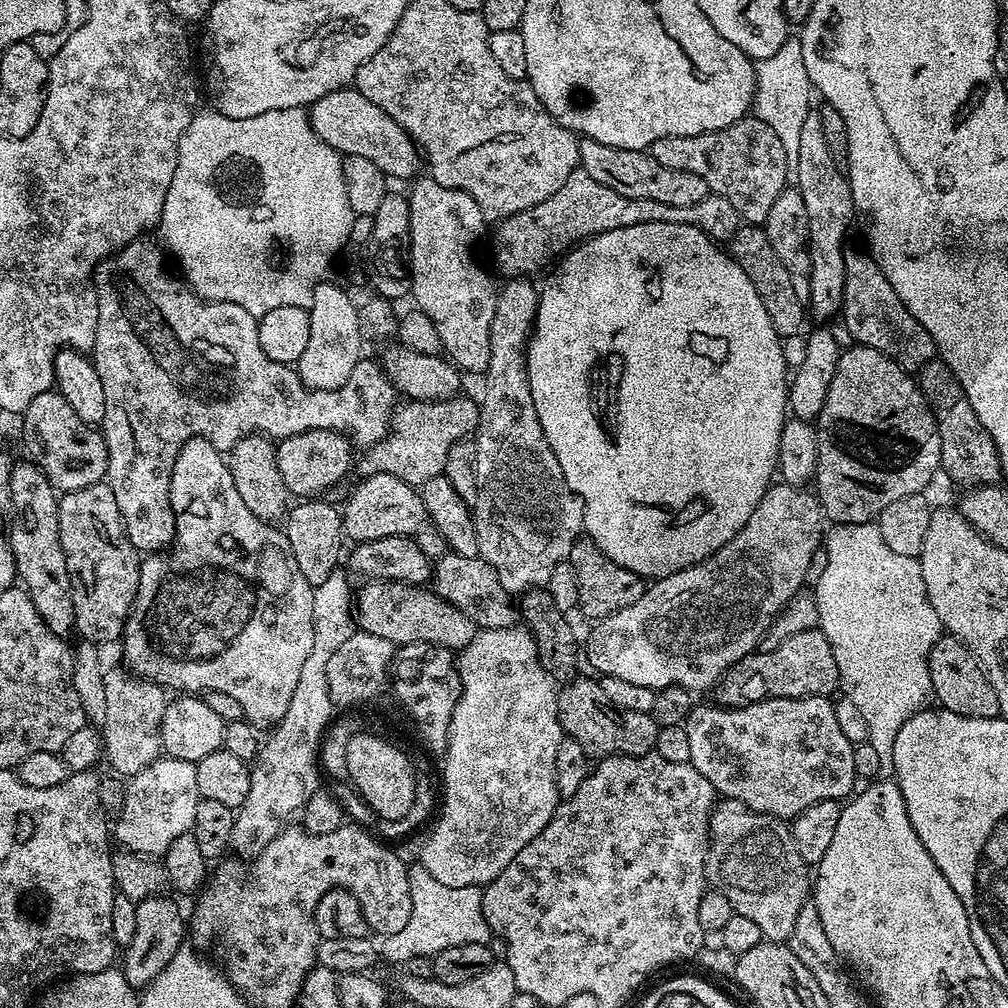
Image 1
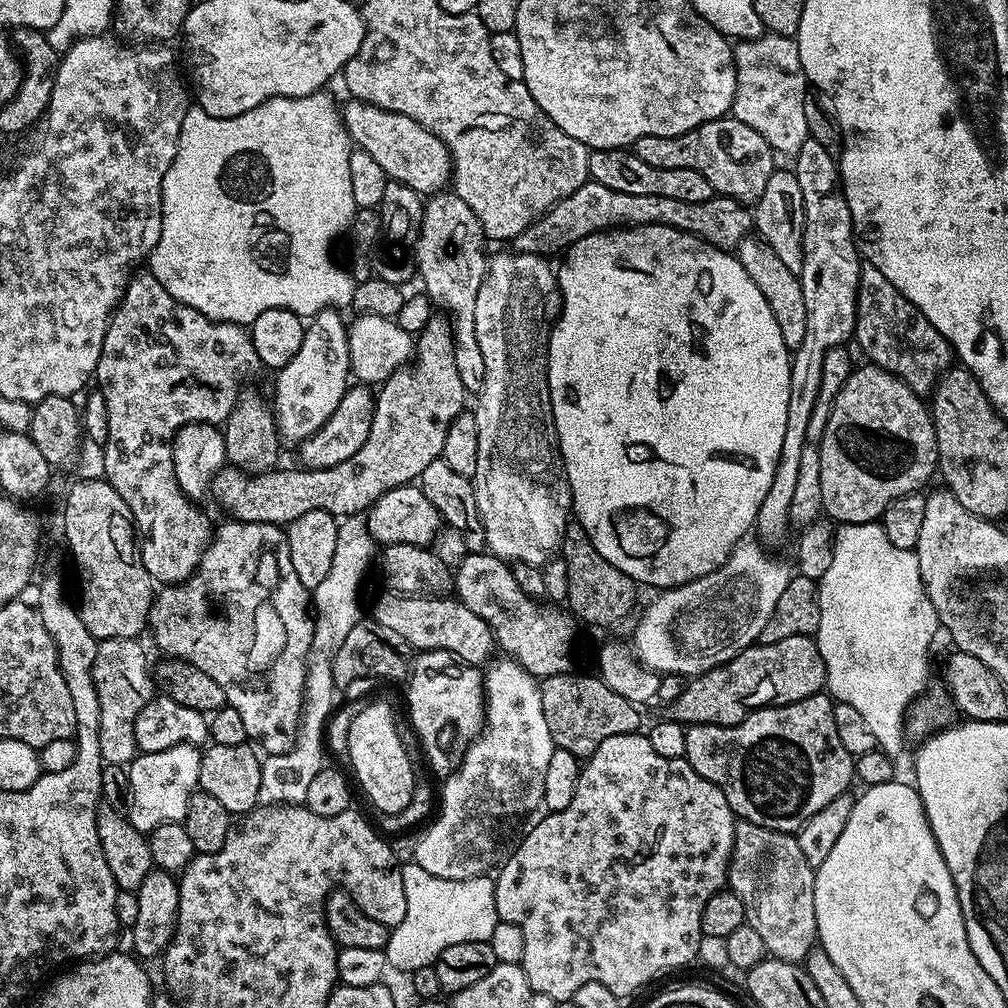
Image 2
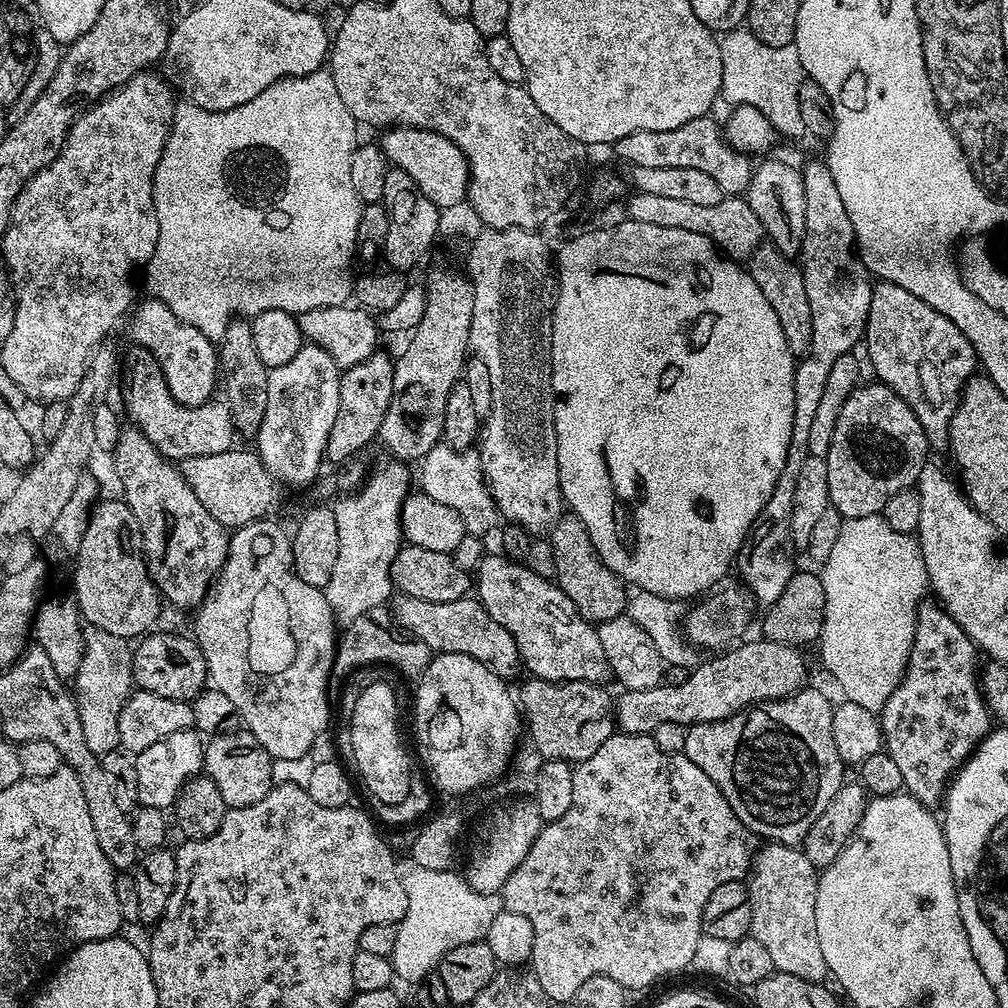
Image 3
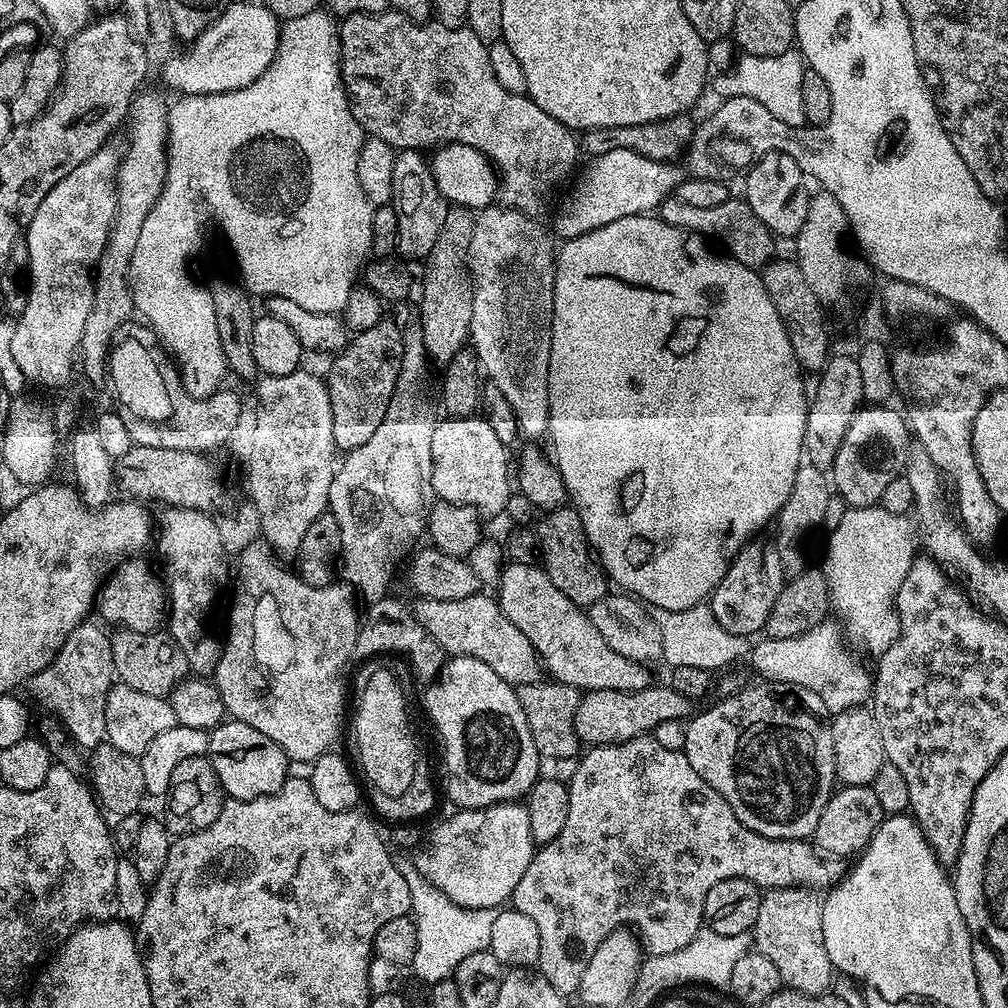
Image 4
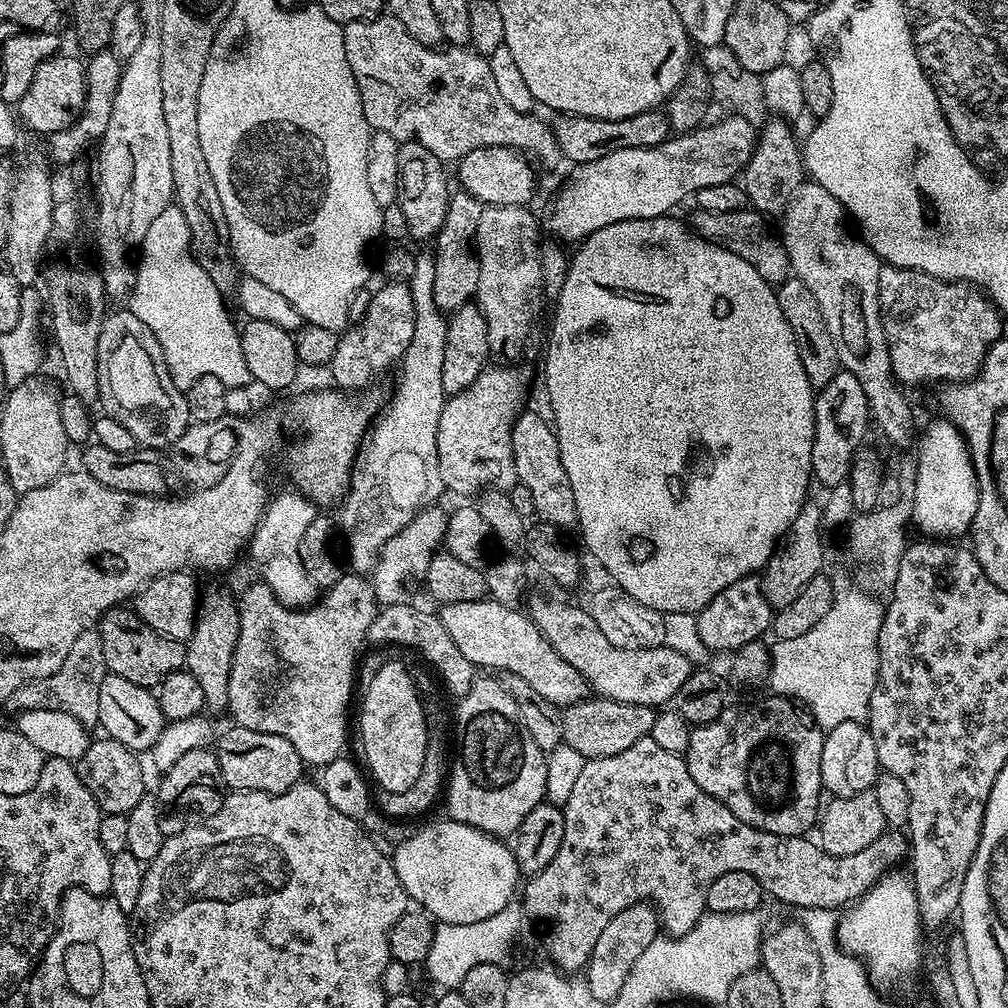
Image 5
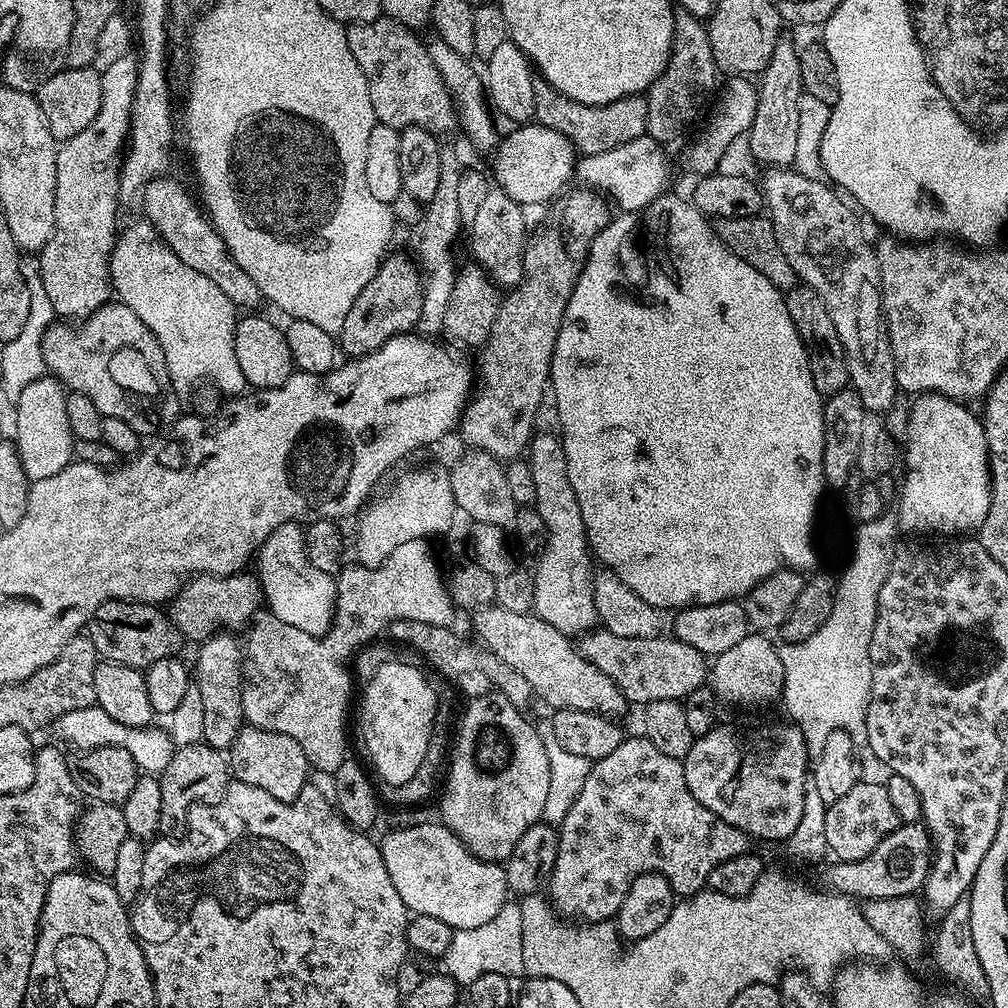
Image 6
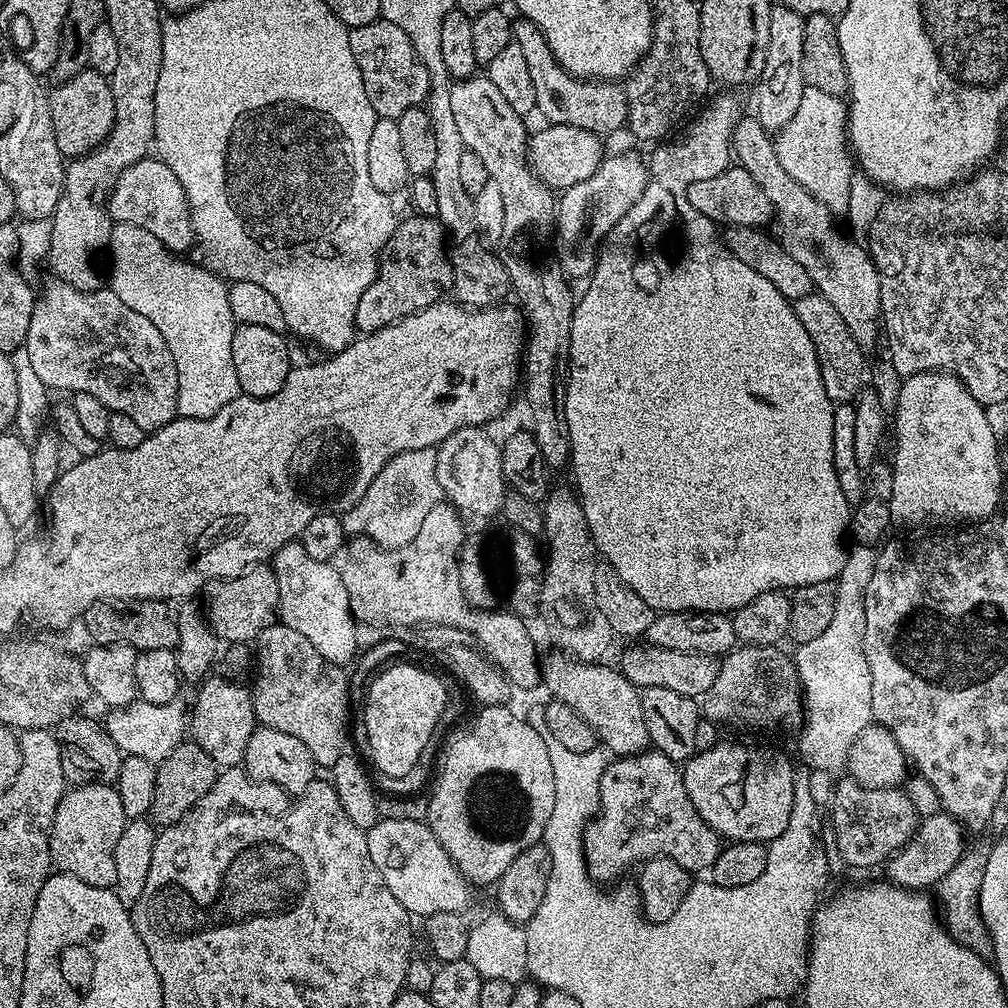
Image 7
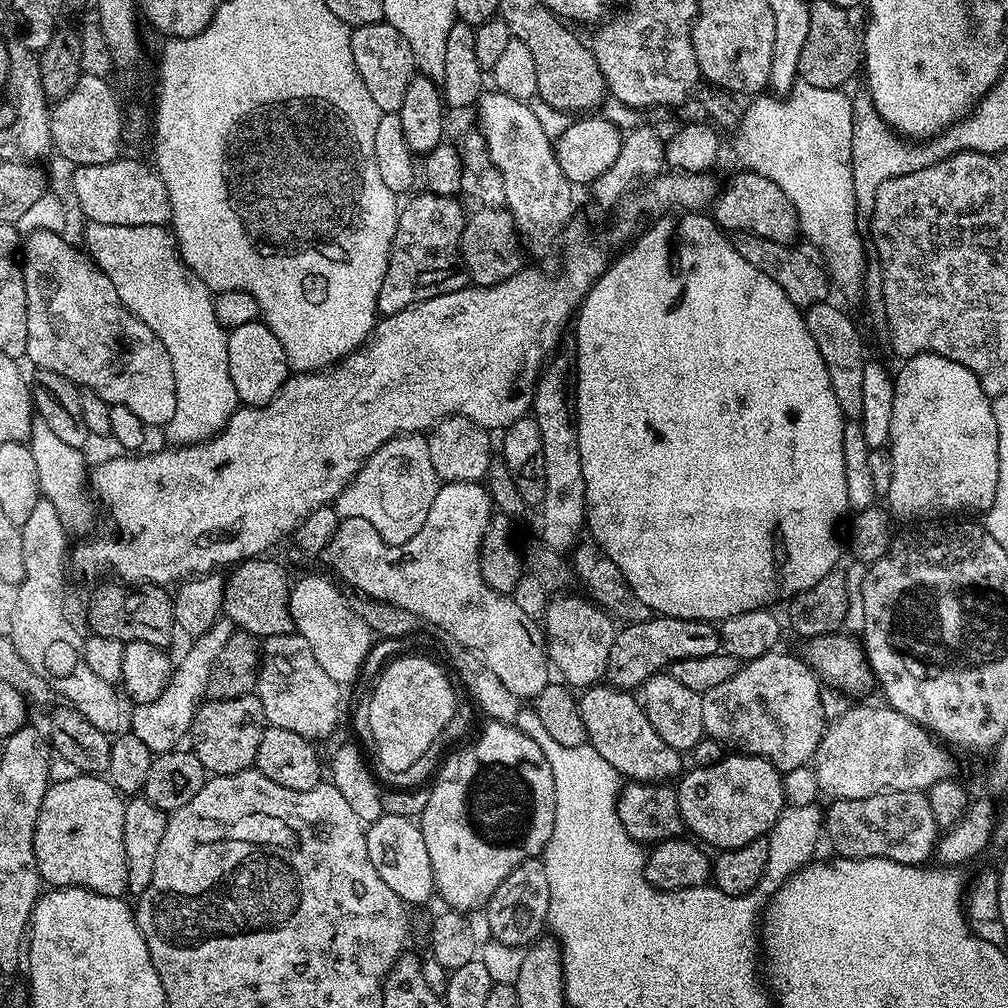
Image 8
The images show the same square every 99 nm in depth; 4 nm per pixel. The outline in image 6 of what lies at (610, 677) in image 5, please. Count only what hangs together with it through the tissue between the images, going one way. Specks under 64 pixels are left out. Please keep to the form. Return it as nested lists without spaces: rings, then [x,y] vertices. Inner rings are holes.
[[[593,630],[579,637],[580,653],[587,658],[633,705],[647,706],[659,700],[683,701],[684,696],[705,687],[710,676],[709,657],[672,634],[650,638],[622,638],[607,630]]]

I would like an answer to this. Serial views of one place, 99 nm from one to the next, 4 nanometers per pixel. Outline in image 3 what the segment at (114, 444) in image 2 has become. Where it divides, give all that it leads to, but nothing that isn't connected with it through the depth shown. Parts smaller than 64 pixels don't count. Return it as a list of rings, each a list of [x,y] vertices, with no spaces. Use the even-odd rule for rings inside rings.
[[[155,298],[141,299],[135,305],[130,319],[127,321],[128,332],[132,335],[132,340],[136,344],[144,347],[143,351],[152,355],[160,363],[160,368],[164,371],[164,381],[168,383],[168,388],[172,391],[172,396],[180,404],[206,404],[213,399],[212,391],[218,388],[218,348],[202,330],[194,326],[184,324],[176,315],[168,309],[167,304]],[[128,426],[121,431],[116,451],[111,453],[110,460],[116,467],[116,476],[124,487],[122,499],[130,506],[134,518],[140,527],[140,536],[144,539],[144,559],[148,562],[148,572],[156,583],[161,597],[176,608],[195,609],[212,582],[226,562],[230,547],[230,536],[217,520],[210,518],[210,510],[190,495],[188,483],[180,475],[177,465],[162,455],[153,444],[144,437],[144,433],[135,426]]]

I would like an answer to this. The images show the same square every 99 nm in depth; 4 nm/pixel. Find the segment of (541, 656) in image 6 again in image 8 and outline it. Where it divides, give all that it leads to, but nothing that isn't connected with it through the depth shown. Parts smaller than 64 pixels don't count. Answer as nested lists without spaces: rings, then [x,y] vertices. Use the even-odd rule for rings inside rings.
[[[601,682],[583,689],[578,701],[582,722],[586,722],[588,743],[602,754],[602,758],[606,758],[606,762],[610,762],[610,766],[614,766],[625,781],[654,784],[672,782],[681,775],[682,754],[674,750],[674,746],[662,742],[658,730],[654,730],[654,726],[650,726],[650,718],[646,718],[644,705],[631,691]]]

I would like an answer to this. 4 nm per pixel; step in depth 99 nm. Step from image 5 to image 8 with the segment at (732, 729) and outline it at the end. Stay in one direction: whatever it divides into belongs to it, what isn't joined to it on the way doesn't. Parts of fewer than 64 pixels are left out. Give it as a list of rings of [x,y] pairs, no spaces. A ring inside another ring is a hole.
[[[728,754],[723,760],[714,762],[714,766],[689,767],[679,777],[675,790],[678,810],[684,820],[685,829],[689,833],[692,831],[691,835],[697,841],[703,842],[709,849],[716,848],[715,850],[746,846],[746,842],[767,837],[772,827],[776,825],[776,819],[779,818],[781,810],[786,807],[783,775],[766,758],[757,756]]]

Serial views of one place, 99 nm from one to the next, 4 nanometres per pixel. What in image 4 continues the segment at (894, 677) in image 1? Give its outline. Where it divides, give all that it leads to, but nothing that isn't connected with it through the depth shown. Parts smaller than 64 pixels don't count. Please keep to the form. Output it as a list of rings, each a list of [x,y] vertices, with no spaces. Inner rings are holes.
[[[873,506],[871,508],[848,508],[842,522],[828,533],[828,549],[824,552],[822,571],[832,595],[832,608],[840,615],[843,635],[851,645],[857,644],[873,658],[879,658],[900,633],[900,619],[896,613],[896,595],[910,571],[912,563],[918,559],[918,525],[911,515],[890,514],[890,510]]]

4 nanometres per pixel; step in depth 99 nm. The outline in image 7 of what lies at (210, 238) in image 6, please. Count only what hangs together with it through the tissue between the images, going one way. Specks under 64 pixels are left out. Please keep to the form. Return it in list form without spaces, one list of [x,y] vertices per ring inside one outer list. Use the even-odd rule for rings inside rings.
[[[145,158],[122,170],[108,194],[106,207],[108,215],[116,224],[129,224],[147,230],[171,252],[184,254],[188,247],[196,244],[196,231],[192,225],[186,190],[182,190],[178,174],[174,174],[174,170],[170,170],[164,160]]]

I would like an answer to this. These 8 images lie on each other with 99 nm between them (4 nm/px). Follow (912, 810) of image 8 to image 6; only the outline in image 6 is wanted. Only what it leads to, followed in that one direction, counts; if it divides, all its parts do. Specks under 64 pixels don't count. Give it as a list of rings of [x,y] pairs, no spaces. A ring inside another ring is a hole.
[[[867,778],[861,779],[857,784],[850,788],[849,793],[842,794],[833,804],[828,805],[826,810],[826,842],[828,843],[828,852],[831,853],[837,861],[840,862],[858,862],[858,858],[866,858],[886,834],[890,834],[900,824],[898,813],[894,811],[894,805],[890,802],[890,794],[883,783],[871,784]]]

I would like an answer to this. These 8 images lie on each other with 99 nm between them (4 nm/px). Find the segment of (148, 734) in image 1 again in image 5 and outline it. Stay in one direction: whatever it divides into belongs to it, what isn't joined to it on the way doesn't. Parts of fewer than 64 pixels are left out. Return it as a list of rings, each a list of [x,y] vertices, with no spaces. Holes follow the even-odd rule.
[[[89,630],[84,632],[70,646],[70,654],[66,654],[66,662],[50,678],[38,678],[29,684],[22,685],[7,703],[9,709],[16,708],[17,713],[26,710],[62,710],[62,714],[70,714],[78,718],[85,726],[99,725],[98,718],[98,690],[102,686],[106,675],[102,646],[100,645],[99,631]]]

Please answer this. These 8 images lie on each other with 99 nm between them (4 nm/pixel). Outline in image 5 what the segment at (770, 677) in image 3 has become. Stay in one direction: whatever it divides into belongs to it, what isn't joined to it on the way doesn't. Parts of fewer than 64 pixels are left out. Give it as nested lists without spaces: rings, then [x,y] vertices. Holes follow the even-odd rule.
[[[585,698],[579,700],[577,704],[567,705],[560,714],[560,739],[566,746],[571,746],[573,750],[578,750],[585,760],[594,758],[610,758],[610,754],[619,754],[621,750],[626,750],[638,742],[638,738],[649,735],[654,726],[656,708],[638,706],[630,702],[614,702],[603,698]]]

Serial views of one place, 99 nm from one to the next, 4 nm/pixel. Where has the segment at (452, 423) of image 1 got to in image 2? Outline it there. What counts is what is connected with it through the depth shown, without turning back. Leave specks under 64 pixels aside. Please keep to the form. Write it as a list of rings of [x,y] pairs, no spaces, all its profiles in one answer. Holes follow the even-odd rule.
[[[435,314],[424,324],[420,336],[414,340],[414,359],[407,366],[400,368],[375,393],[376,409],[370,422],[370,438],[362,442],[362,447],[346,462],[338,462],[338,466],[329,468],[277,467],[271,472],[243,472],[241,468],[225,466],[217,471],[210,485],[211,495],[229,512],[232,520],[258,522],[287,526],[294,518],[302,518],[310,510],[326,510],[337,518],[347,518],[367,513],[382,493],[403,484],[419,481],[422,470],[430,466],[430,462],[441,459],[440,451],[446,442],[446,430],[450,430],[450,422],[465,411],[466,393],[462,386],[462,374],[458,374],[458,365],[454,363],[454,338],[452,322],[447,315]]]

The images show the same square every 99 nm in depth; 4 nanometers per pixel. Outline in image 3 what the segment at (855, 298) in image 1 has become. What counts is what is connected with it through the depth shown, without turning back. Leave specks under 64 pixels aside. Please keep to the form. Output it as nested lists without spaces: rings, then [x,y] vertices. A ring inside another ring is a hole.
[[[877,283],[872,289],[870,298],[870,314],[864,327],[863,347],[868,347],[868,360],[876,371],[875,379],[894,390],[910,410],[914,410],[914,418],[922,422],[922,430],[926,434],[929,445],[933,449],[948,448],[948,427],[956,413],[960,394],[964,391],[964,383],[977,371],[978,361],[972,343],[934,306],[926,306],[922,298],[914,298],[910,290],[902,290],[902,286]]]

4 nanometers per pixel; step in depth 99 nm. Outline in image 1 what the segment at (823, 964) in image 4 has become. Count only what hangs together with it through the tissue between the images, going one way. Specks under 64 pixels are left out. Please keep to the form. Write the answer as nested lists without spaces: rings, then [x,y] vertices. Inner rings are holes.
[[[721,799],[708,823],[707,883],[730,898],[735,915],[750,918],[768,942],[786,942],[798,912],[810,900],[810,868],[794,850],[792,829],[779,816],[750,810],[737,800]]]

